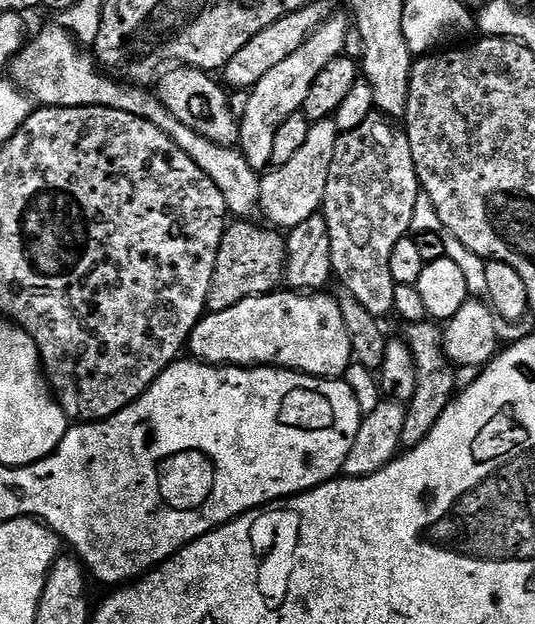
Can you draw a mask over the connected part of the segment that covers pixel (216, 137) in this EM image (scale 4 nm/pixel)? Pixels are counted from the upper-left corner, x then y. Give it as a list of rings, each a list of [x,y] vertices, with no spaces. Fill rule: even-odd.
[[[175,65],[158,76],[157,94],[165,109],[169,109],[169,113],[177,117],[181,125],[189,125],[189,129],[201,133],[201,137],[209,137],[209,141],[219,147],[235,147],[239,142],[239,119],[230,109],[230,94],[224,84],[219,81],[214,83],[211,79],[214,78],[208,72],[196,67]]]

